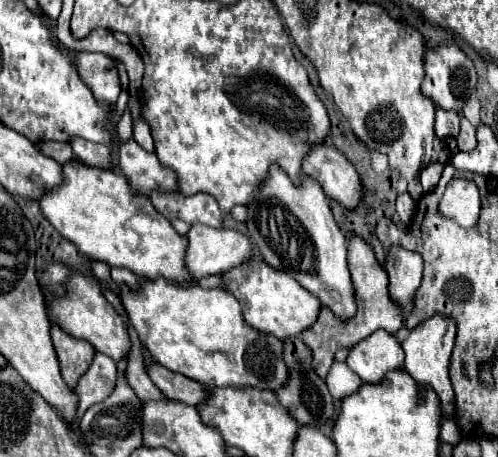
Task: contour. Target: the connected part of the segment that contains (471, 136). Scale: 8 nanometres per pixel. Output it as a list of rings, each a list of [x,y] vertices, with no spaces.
[[[461,117],[460,132],[456,141],[458,150],[461,152],[471,152],[477,145],[476,127],[471,125],[465,117]]]

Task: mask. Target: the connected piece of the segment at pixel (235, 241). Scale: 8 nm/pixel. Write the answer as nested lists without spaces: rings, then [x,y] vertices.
[[[193,225],[191,231],[187,233],[189,237],[189,247],[187,247],[187,267],[191,269],[193,277],[209,277],[209,275],[221,275],[227,273],[229,269],[245,263],[253,255],[253,243],[249,237],[245,237],[239,231],[231,229],[211,229],[207,225]]]

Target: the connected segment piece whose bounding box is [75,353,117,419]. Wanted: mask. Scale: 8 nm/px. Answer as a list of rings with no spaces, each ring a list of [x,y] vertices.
[[[97,353],[89,371],[79,379],[75,393],[79,395],[79,409],[77,419],[95,403],[109,397],[109,393],[115,389],[117,381],[117,365],[107,355]]]

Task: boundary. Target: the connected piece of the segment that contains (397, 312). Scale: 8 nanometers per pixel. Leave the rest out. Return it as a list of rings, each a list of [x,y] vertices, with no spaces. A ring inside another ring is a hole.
[[[357,235],[349,237],[347,243],[349,243],[349,271],[351,271],[351,279],[355,283],[357,315],[347,325],[343,325],[341,321],[337,321],[333,317],[333,313],[327,307],[323,307],[321,313],[319,313],[319,319],[315,321],[315,325],[309,327],[309,329],[305,329],[301,333],[303,343],[311,349],[315,375],[319,375],[319,379],[323,379],[323,381],[327,377],[327,371],[329,371],[329,367],[333,363],[333,355],[335,355],[337,349],[341,349],[341,347],[353,347],[355,343],[359,343],[361,339],[369,337],[377,329],[385,329],[387,333],[395,335],[403,327],[403,323],[405,323],[403,309],[391,299],[389,289],[387,289],[387,285],[389,285],[387,273],[377,263],[373,249],[361,237],[357,237]]]

